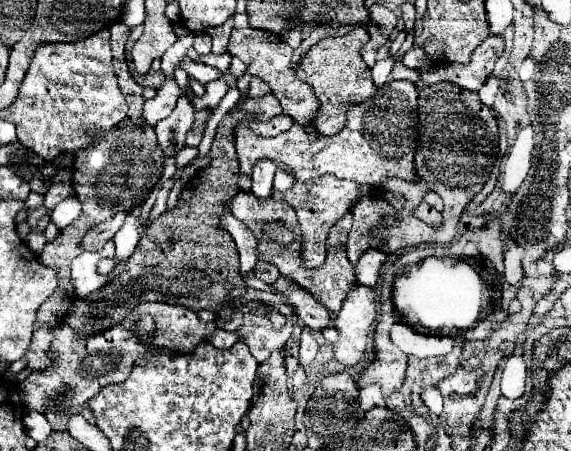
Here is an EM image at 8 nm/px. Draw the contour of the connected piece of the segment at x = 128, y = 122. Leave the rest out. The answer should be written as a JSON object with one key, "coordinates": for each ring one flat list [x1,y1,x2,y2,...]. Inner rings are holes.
{"coordinates":[[116,21,116,23,110,25,110,33,112,33,114,71,116,71,116,77,118,77,120,91,124,93,126,103,128,103,128,115,126,115,124,121,120,121,114,127,114,131,108,131,108,135,104,135,104,139,100,139,100,143,96,143,96,147,80,149,80,151,74,153,72,185,74,185,78,201,82,203,82,215,72,225,62,229,58,233,58,237,52,243,48,243,44,247,44,251,40,253,40,263,44,267,54,269,58,275,68,273,72,259,78,255,78,247,80,247,84,235,92,227,112,219,112,215,116,215,118,211,126,211,126,209,140,205,148,197,150,189,158,183,158,179,162,175,164,155,162,155,162,151,156,143,154,129,142,117,142,105,144,105,142,91,144,91,144,87,140,87,134,81,134,77,130,75,128,61,126,61,126,55,124,55,124,45,126,45,126,39,128,39,128,27,124,27,124,23]]}

